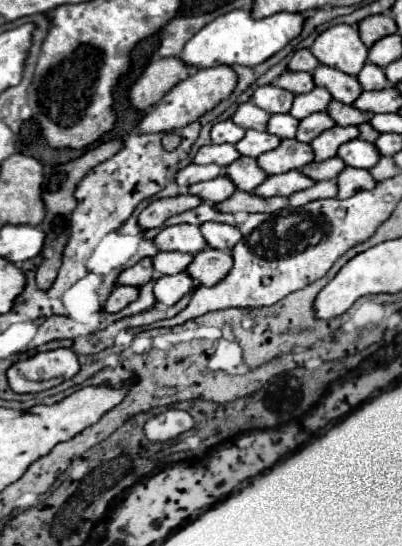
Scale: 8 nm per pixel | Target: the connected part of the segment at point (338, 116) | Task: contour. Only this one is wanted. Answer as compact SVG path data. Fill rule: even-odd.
M331 100L327 112L339 126L359 126L359 124L369 122L375 116L373 112L357 110L355 106L347 106L347 104L339 102L339 100Z

